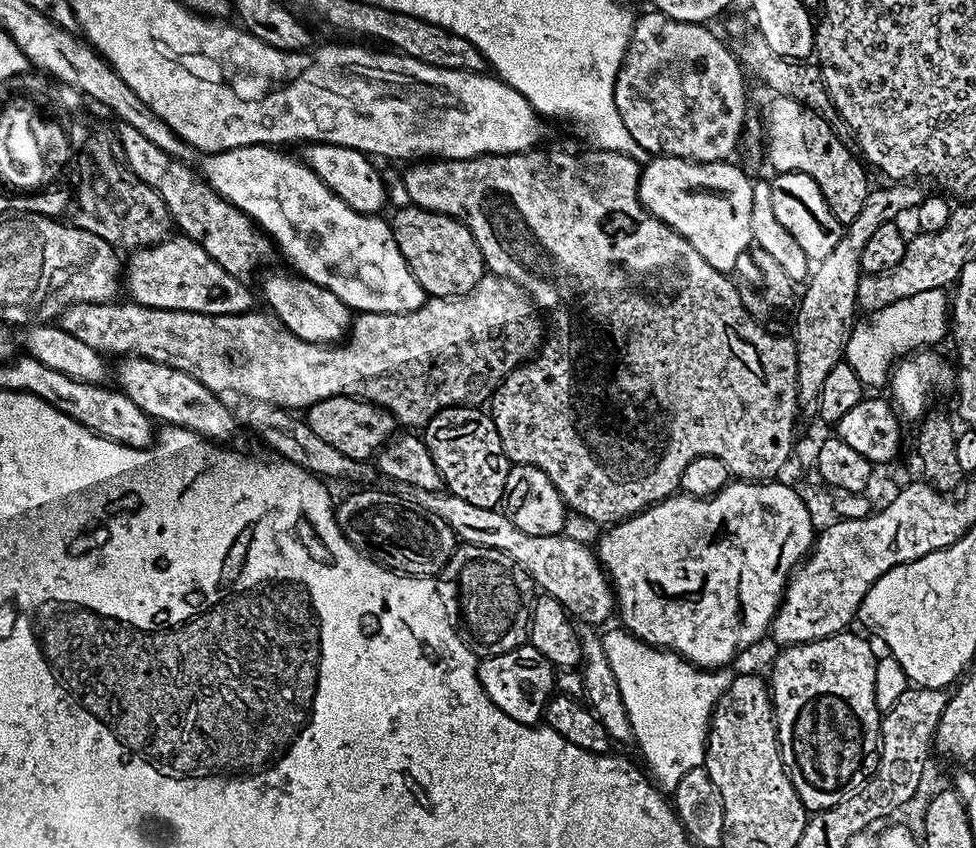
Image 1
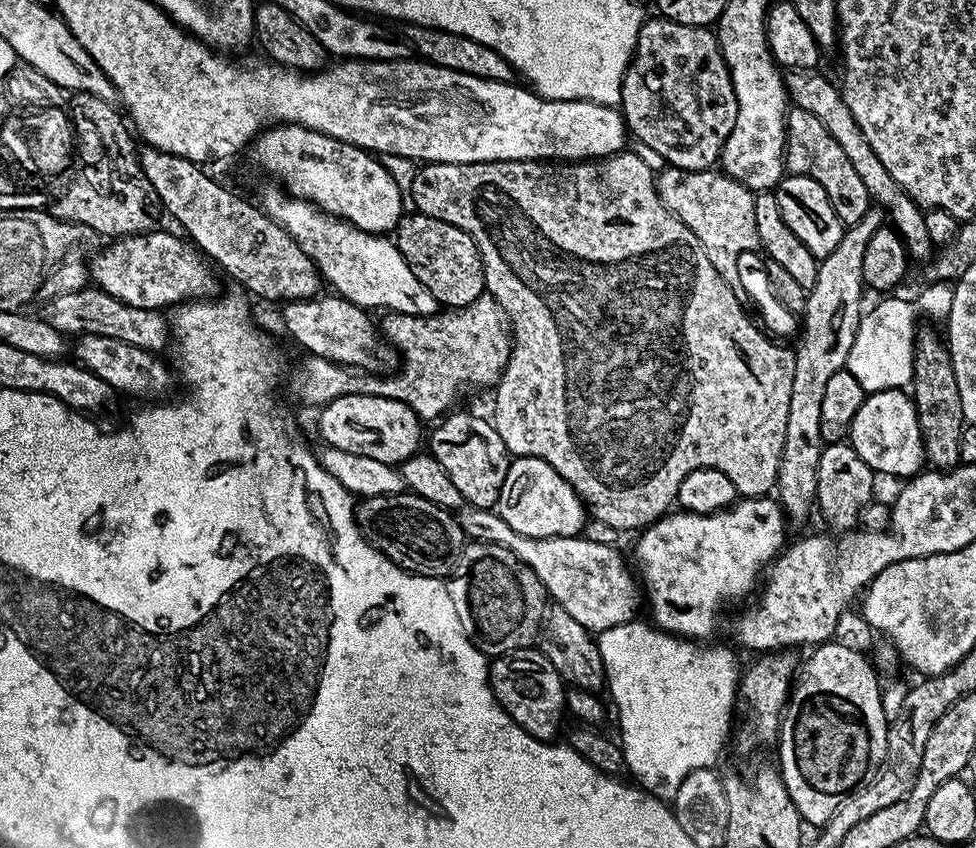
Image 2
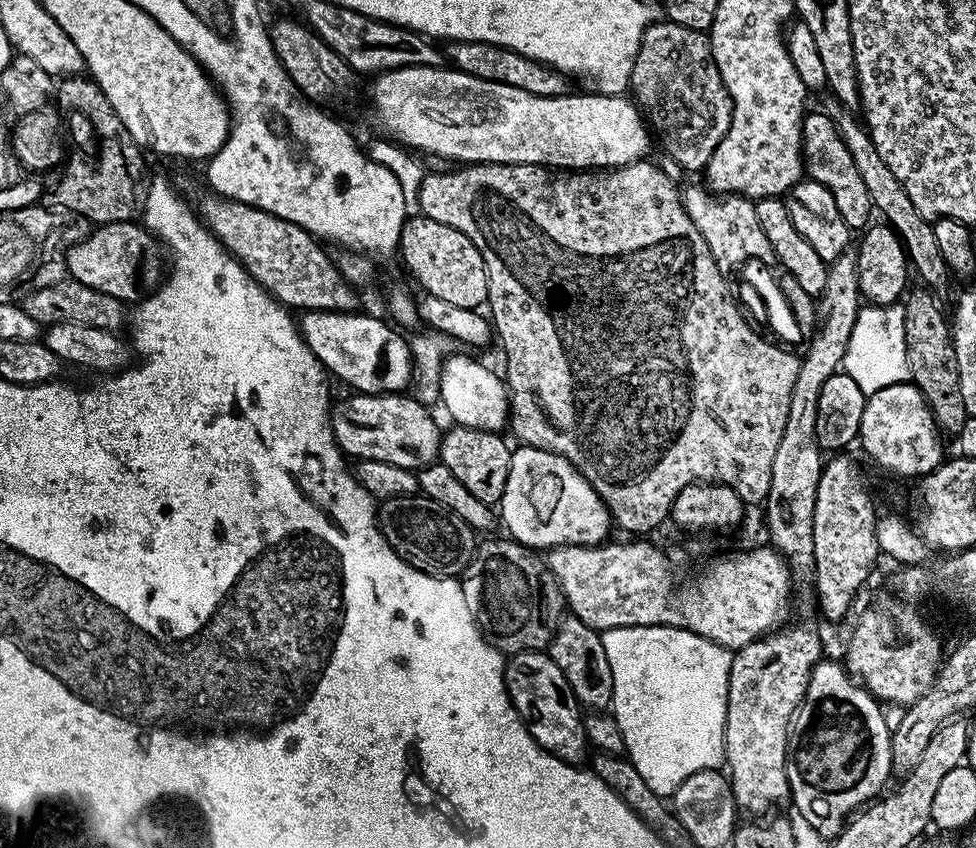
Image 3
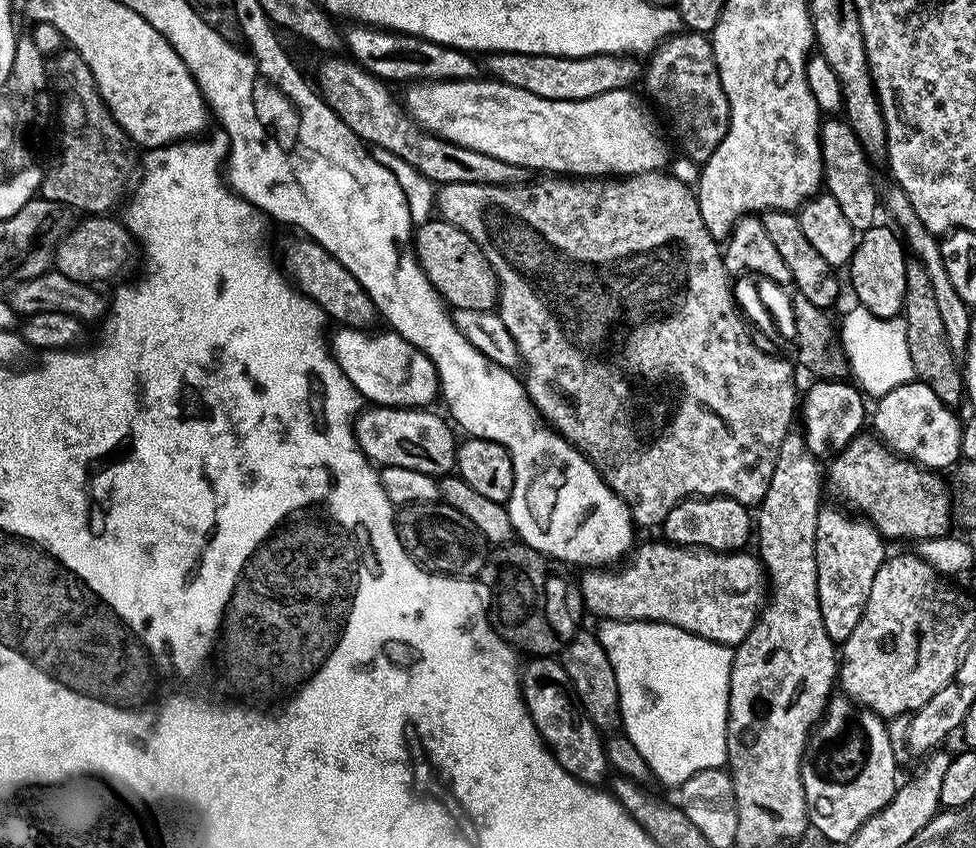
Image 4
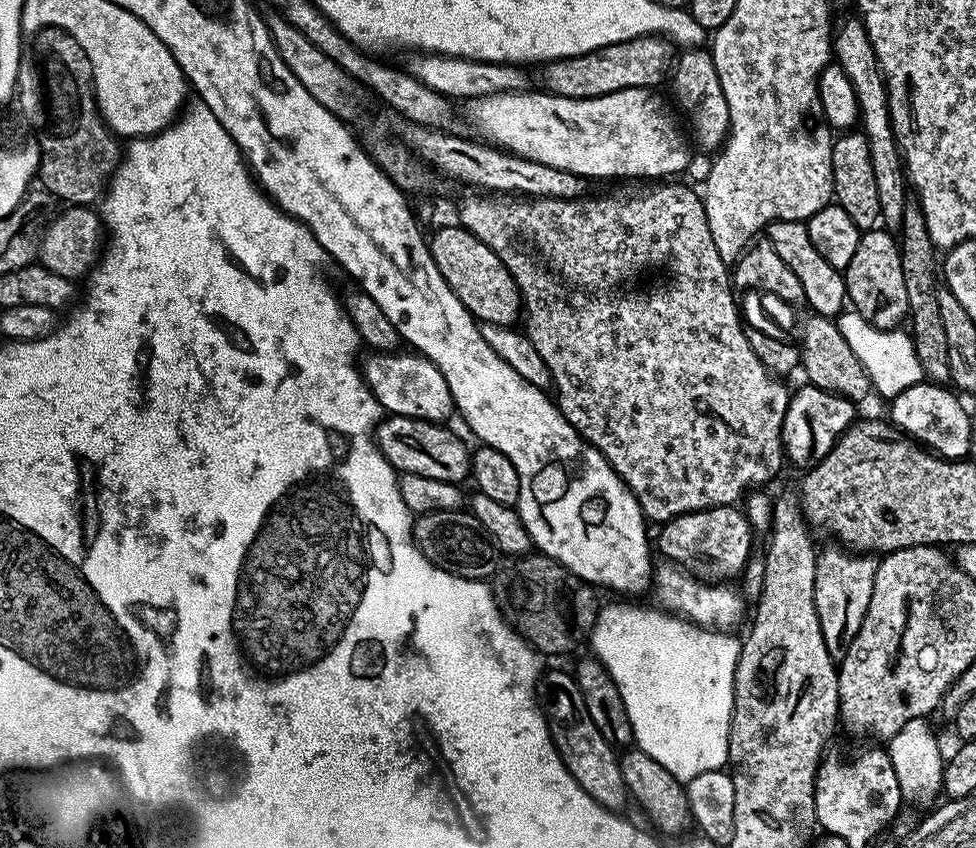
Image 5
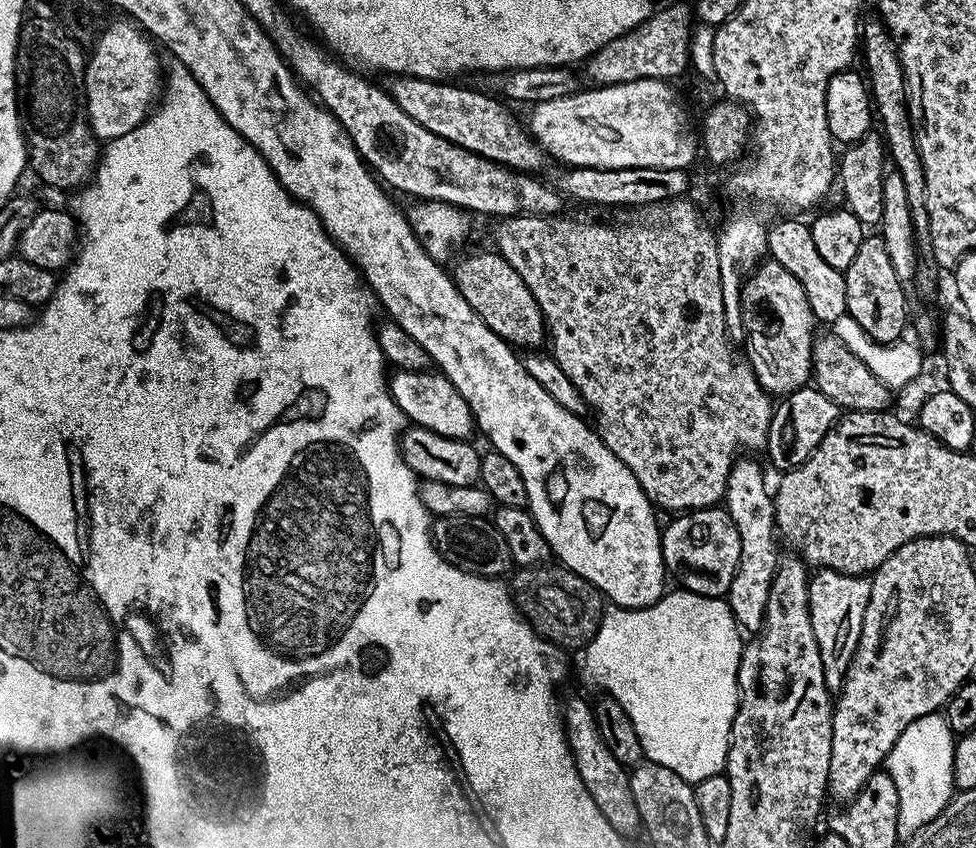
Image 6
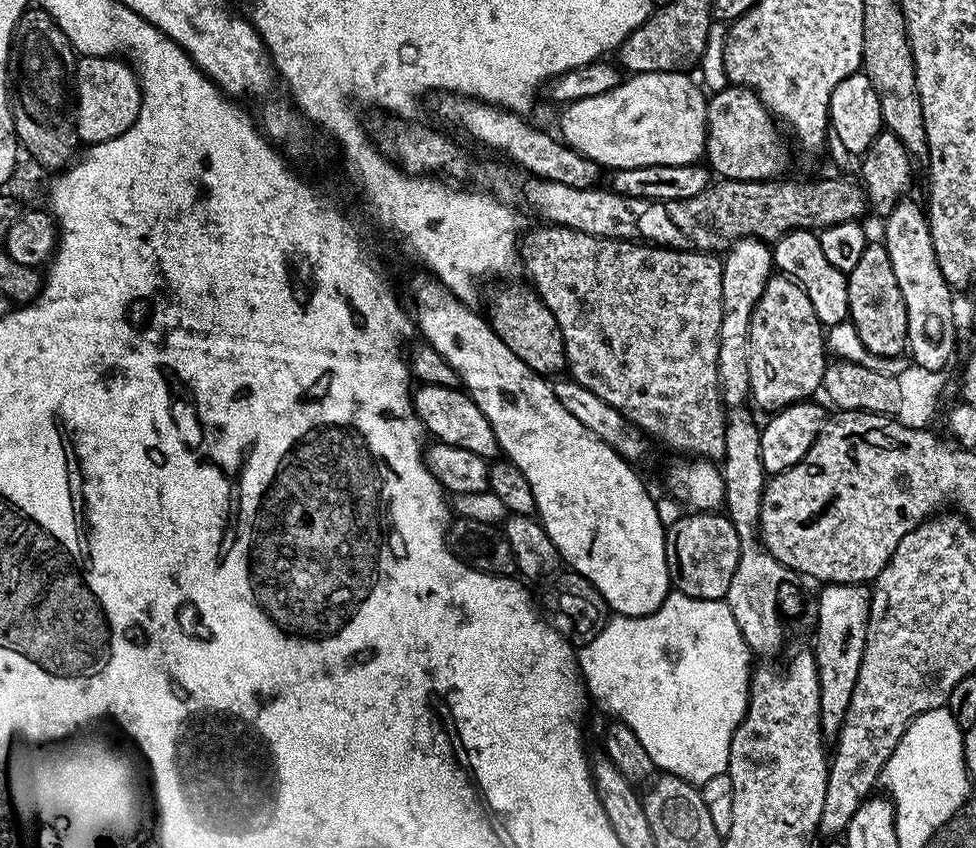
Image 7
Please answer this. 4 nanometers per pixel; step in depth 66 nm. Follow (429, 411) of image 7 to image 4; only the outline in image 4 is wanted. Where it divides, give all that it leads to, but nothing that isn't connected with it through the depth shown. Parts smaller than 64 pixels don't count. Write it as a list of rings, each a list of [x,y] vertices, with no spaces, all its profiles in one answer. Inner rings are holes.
[[[343,326],[336,329],[330,336],[332,356],[365,401],[381,408],[428,408],[435,405],[435,400],[437,403],[441,390],[434,362],[406,338],[391,330],[360,331]]]

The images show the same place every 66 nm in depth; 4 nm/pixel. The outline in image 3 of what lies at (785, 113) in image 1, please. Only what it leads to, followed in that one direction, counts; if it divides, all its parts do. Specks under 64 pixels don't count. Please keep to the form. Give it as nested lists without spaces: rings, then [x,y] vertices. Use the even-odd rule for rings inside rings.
[[[822,110],[809,111],[804,117],[804,167],[811,179],[817,180],[826,186],[826,190],[830,190],[830,194],[834,194],[838,214],[842,214],[849,230],[869,227],[873,219],[871,216],[874,216],[870,193],[862,183],[862,174],[858,174],[858,166],[854,166],[854,158],[850,158],[850,150],[846,150],[846,142],[842,142],[835,122]]]

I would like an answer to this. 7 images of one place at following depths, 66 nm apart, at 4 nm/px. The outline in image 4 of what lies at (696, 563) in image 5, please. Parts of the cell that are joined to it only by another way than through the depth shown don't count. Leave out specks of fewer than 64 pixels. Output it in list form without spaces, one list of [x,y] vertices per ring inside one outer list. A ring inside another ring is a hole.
[[[725,496],[689,498],[674,506],[666,514],[662,525],[663,539],[667,543],[685,548],[709,548],[715,552],[738,552],[754,532],[754,516],[749,505],[739,504]]]

